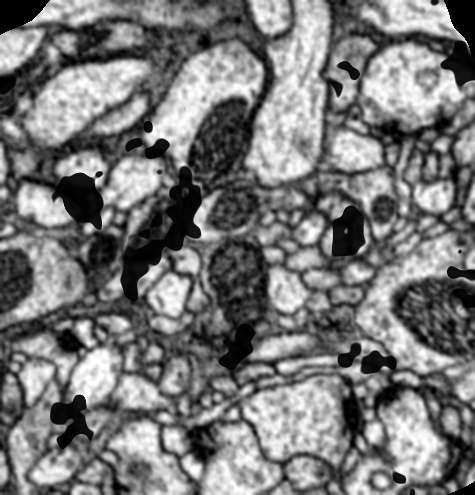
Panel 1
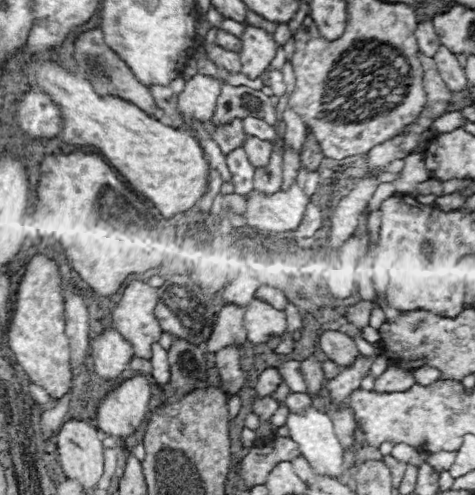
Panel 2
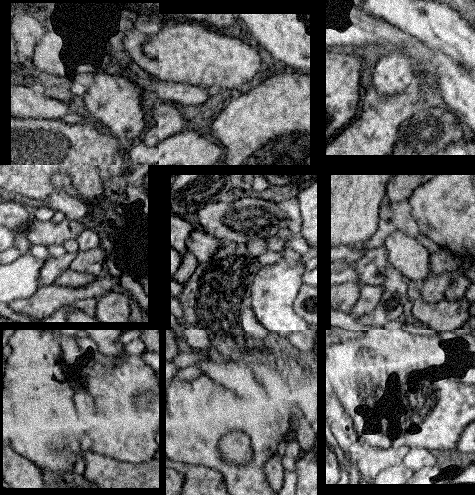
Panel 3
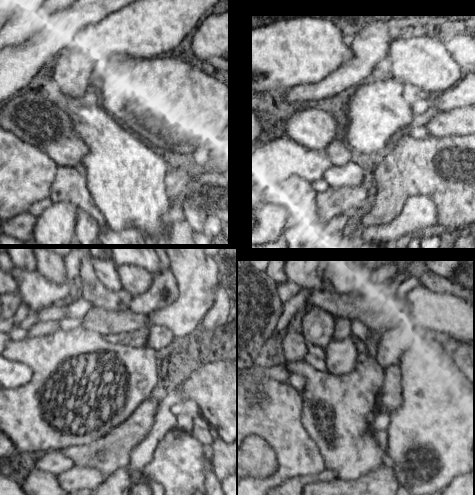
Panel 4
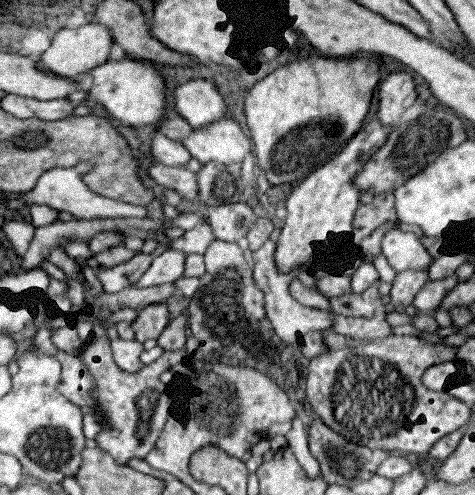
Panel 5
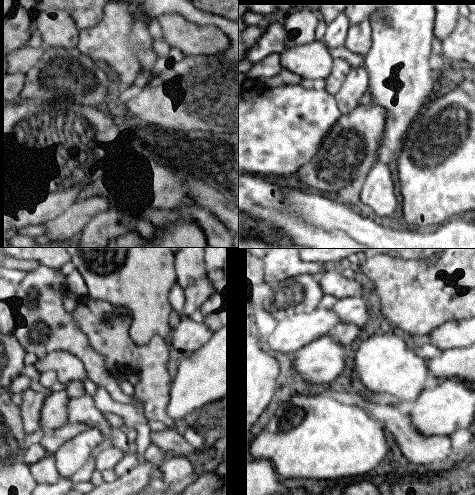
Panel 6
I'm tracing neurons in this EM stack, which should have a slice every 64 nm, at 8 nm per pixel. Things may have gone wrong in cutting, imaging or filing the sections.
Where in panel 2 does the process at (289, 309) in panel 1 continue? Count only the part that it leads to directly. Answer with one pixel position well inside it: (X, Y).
(275, 211)

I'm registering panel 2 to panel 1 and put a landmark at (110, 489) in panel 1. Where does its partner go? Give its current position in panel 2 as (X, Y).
(416, 455)

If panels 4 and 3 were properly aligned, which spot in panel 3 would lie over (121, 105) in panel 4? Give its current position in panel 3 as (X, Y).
(340, 116)

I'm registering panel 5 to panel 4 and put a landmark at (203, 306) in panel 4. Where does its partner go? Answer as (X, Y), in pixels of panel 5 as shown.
(265, 310)

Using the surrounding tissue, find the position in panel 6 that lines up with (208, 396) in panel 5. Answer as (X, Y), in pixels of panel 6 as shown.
(229, 104)

